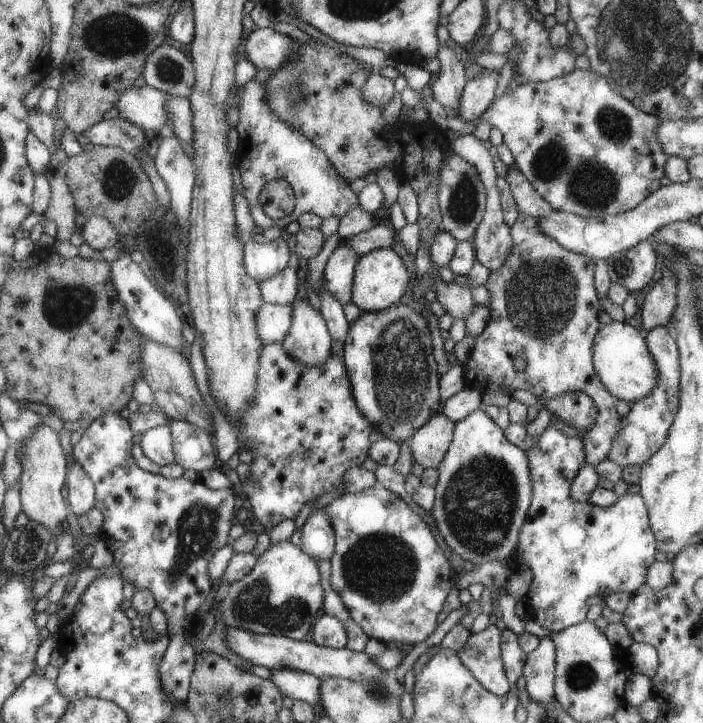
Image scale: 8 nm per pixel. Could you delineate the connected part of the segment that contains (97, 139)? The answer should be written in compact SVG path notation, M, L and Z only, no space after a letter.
M117 117L107 120L102 119L75 137L77 142L91 144L93 147L111 145L134 153L135 148L142 148L143 133L142 127Z

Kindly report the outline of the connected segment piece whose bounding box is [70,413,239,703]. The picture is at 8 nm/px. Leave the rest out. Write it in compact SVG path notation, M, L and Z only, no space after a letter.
M107 413L90 422L70 451L93 481L93 507L100 510L103 516L99 529L101 538L110 550L113 564L120 570L120 578L129 582L134 592L148 590L154 596L157 609L160 609L166 618L168 643L158 666L158 673L164 695L183 703L190 688L189 674L193 670L193 660L196 660L195 652L187 640L189 624L195 618L199 606L203 604L207 592L211 590L207 562L215 550L228 544L227 532L235 514L233 506L238 506L239 501L233 498L231 487L213 490L183 477L168 479L159 473L141 470L130 455L133 435L127 419L122 419L117 413Z

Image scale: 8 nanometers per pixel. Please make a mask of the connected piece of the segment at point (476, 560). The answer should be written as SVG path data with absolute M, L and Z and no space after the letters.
M479 408L454 423L450 446L435 469L438 475L433 486L435 498L430 514L448 548L464 562L474 565L507 559L518 542L518 534L526 520L526 510L533 493L525 452L511 443L505 431Z

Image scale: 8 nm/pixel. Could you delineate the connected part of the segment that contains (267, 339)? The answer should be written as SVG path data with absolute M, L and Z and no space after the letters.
M262 303L256 314L256 330L263 344L280 343L287 334L292 306Z

